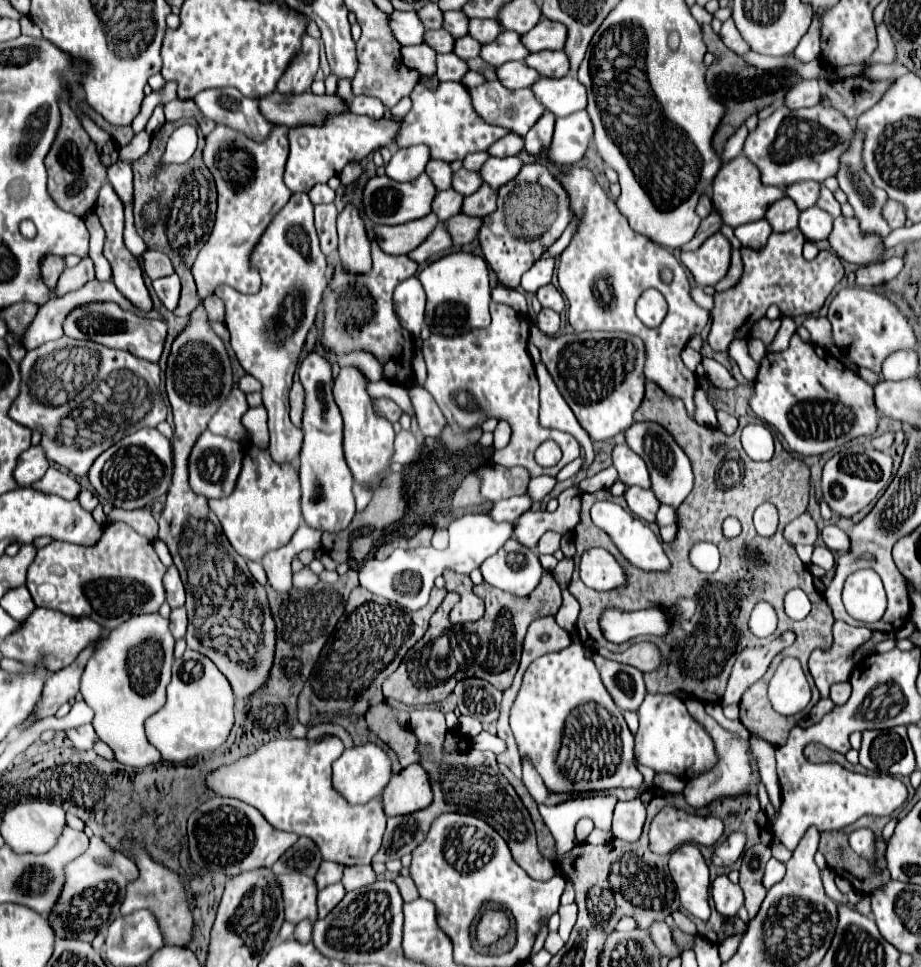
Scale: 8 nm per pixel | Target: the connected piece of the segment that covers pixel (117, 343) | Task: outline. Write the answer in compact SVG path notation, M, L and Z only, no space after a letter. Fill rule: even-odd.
M113 302L95 304L95 306L83 306L79 310L73 310L73 314L67 318L65 336L77 338L77 340L91 340L97 344L103 344L107 348L119 348L135 354L137 358L159 362L167 338L167 326L163 322L147 322L145 318L139 318L135 314L127 314Z

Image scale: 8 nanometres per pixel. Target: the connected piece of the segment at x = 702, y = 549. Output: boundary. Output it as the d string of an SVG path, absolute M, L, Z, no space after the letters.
M699 542L691 548L691 562L699 566L701 572L715 572L719 566L719 550L711 542Z

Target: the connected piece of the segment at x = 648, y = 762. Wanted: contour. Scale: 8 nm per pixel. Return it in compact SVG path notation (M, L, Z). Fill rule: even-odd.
M647 694L637 710L639 730L635 732L635 760L643 766L653 768L657 774L667 772L681 780L695 778L703 770L709 770L715 762L715 748L707 732L687 714L681 698L673 694Z

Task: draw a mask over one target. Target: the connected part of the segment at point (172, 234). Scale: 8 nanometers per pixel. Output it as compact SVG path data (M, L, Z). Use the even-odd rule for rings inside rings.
M165 122L161 126L159 134L153 134L149 152L135 162L135 168L133 168L133 212L135 212L135 228L137 228L139 234L143 234L143 240L147 244L147 248L165 252L171 258L177 276L181 278L181 298L179 298L179 304L173 310L173 314L175 316L189 316L197 308L199 296L197 296L197 290L195 290L193 276L187 270L187 266L191 266L195 262L201 246L207 242L207 236L209 236L209 228L207 228L207 224L203 224L205 218L195 218L191 208L195 204L193 200L203 200L205 206L215 204L217 192L215 192L215 184L207 182L207 180L211 180L211 172L207 170L207 166L203 164L203 158L201 158L201 150L203 150L203 144L205 144L203 134L199 136L199 146L197 146L191 160L187 160L185 164L165 164L165 166L161 166L161 158L163 158L163 152L165 152L165 142L171 136L171 132L175 130L173 126L175 126L175 122ZM155 194L167 194L167 214L163 214L163 222L159 222L159 226L153 226L151 230L145 230L147 226L143 226L141 208L147 200L155 198Z

